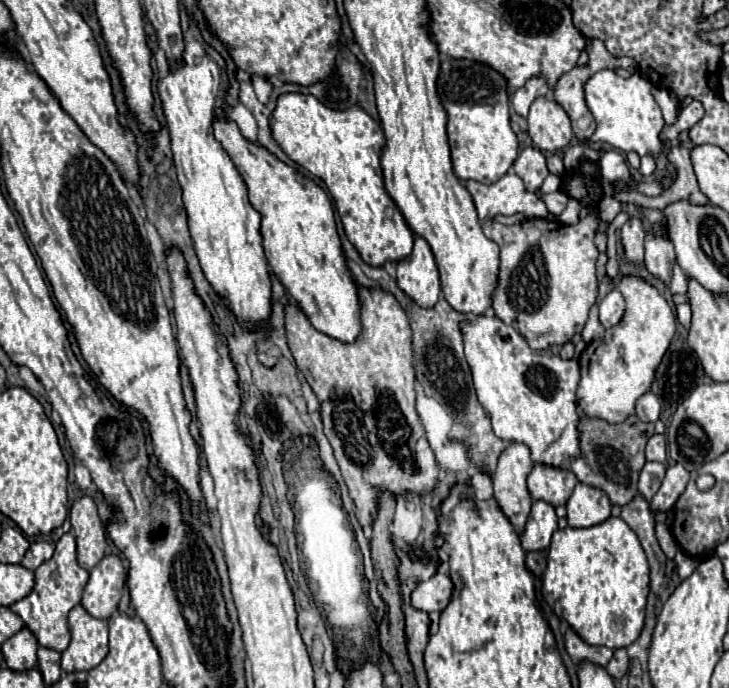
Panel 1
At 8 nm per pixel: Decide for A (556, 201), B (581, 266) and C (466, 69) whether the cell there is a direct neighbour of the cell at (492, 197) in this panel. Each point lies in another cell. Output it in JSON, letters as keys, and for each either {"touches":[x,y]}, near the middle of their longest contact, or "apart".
{"A":{"touches":[545,204]},"B":{"touches":[536,217]},"C":{"touches":[488,183]}}

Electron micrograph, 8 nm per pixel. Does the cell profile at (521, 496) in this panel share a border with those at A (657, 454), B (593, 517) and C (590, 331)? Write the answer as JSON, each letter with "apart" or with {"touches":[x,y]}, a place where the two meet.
{"A":"apart","B":"apart","C":"apart"}

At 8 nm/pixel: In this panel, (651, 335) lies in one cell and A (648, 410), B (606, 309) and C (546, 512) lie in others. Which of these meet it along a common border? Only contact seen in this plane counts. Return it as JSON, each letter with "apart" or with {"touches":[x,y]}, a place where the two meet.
{"A":{"touches":[637,400]},"B":{"touches":[624,309]},"C":"apart"}

